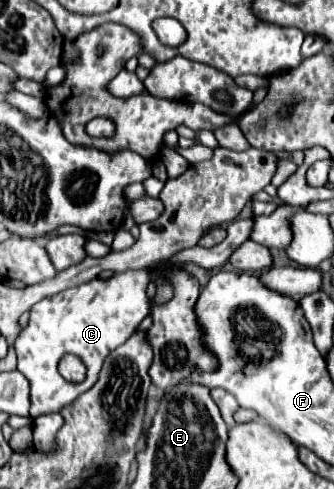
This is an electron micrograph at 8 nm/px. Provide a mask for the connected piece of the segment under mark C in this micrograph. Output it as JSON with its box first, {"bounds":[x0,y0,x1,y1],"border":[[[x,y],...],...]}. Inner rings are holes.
{"bounds":[17,219,253,417],"border":[[[239,219],[229,223],[227,227],[227,237],[219,245],[205,249],[201,245],[195,245],[191,249],[183,249],[169,257],[167,261],[157,263],[155,267],[145,267],[145,269],[129,269],[123,273],[115,273],[109,279],[91,279],[89,283],[83,283],[73,289],[65,289],[57,295],[41,299],[37,305],[31,309],[31,317],[27,327],[21,331],[17,339],[17,359],[19,365],[17,369],[27,377],[29,387],[31,387],[31,417],[39,417],[43,413],[53,413],[59,411],[61,407],[69,405],[75,401],[77,395],[85,393],[93,381],[97,381],[97,365],[103,363],[109,351],[117,349],[121,343],[125,343],[139,327],[139,323],[151,315],[153,305],[163,305],[173,297],[173,287],[167,281],[165,269],[173,267],[183,267],[185,263],[195,263],[207,271],[221,269],[229,263],[229,257],[233,251],[249,239],[249,229],[253,227],[251,219]],[[149,283],[157,285],[157,293],[153,299],[147,297],[145,289]],[[67,353],[77,355],[85,367],[87,375],[81,383],[71,383],[65,381],[59,371],[59,359]]]}

